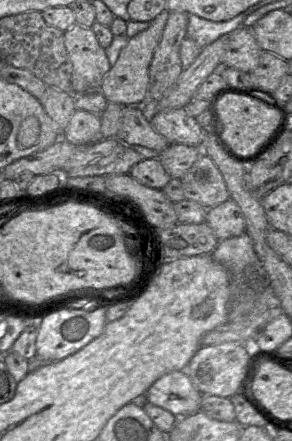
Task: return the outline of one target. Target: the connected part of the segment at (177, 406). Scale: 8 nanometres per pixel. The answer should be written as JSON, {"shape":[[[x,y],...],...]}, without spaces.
{"shape":[[[173,371],[161,376],[146,391],[146,401],[164,408],[176,417],[187,417],[201,409],[200,391],[185,371]]]}

